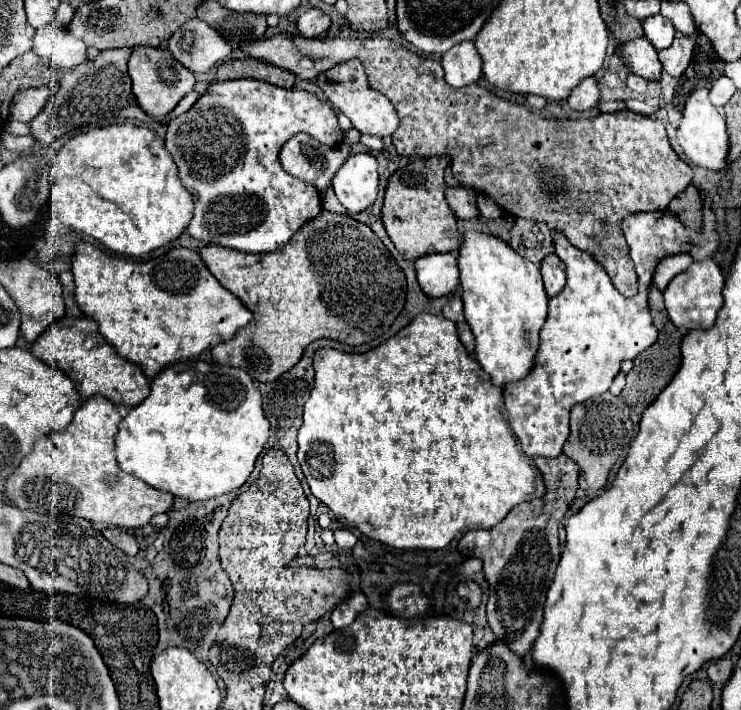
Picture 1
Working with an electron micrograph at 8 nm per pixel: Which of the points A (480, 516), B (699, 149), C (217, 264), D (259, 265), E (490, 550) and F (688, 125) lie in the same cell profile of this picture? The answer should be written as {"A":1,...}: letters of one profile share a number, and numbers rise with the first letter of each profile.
{"A":1,"B":2,"C":3,"D":3,"E":4,"F":2}

